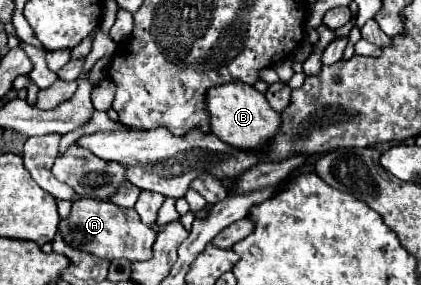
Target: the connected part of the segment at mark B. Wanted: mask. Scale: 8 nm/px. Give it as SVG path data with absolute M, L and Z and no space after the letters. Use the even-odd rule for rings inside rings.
M230 81L210 87L206 91L204 105L210 115L212 133L232 147L258 149L278 131L280 125L280 115L268 105L266 97L260 91L256 91L252 85L246 85L242 81Z

